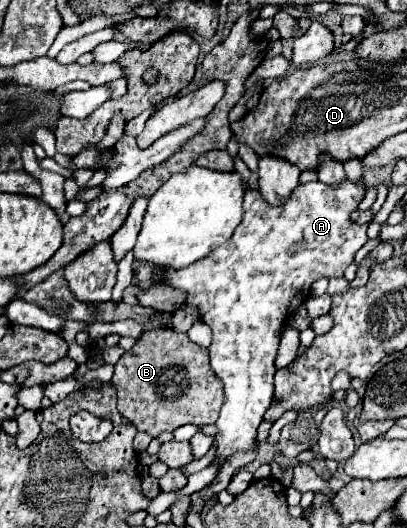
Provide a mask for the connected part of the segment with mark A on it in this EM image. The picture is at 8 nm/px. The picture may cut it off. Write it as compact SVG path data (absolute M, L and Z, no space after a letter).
M319 180L299 184L289 200L281 206L265 204L257 188L249 188L243 200L243 220L235 228L233 236L221 244L213 254L193 262L183 270L153 266L153 272L161 278L163 284L169 284L187 294L185 304L197 306L201 320L213 330L213 342L209 346L211 368L221 378L225 386L225 402L221 406L219 418L215 422L217 434L213 438L215 456L211 466L217 470L237 452L255 450L257 426L263 420L267 406L273 400L273 376L275 376L275 358L279 348L279 332L287 322L287 316L293 314L299 300L303 302L305 288L319 278L341 278L347 266L353 262L355 252L369 242L367 226L361 226L351 220L351 212L357 210L359 202L365 196L365 184L343 180L341 184L329 186Z

